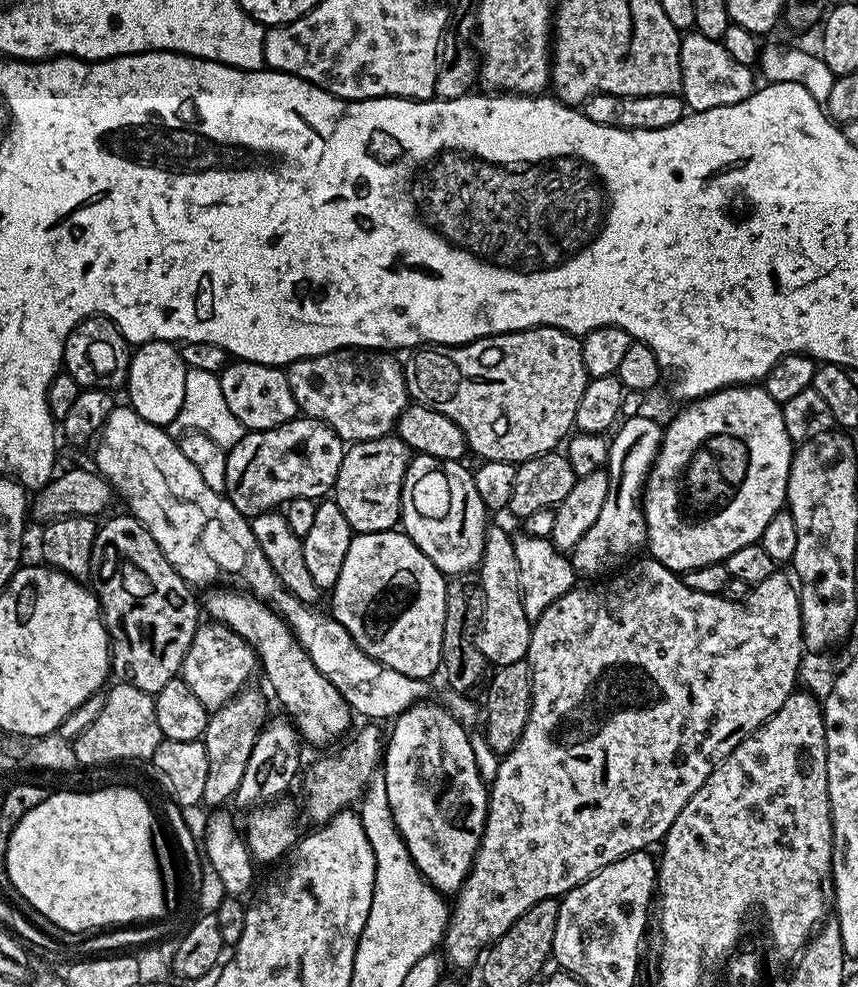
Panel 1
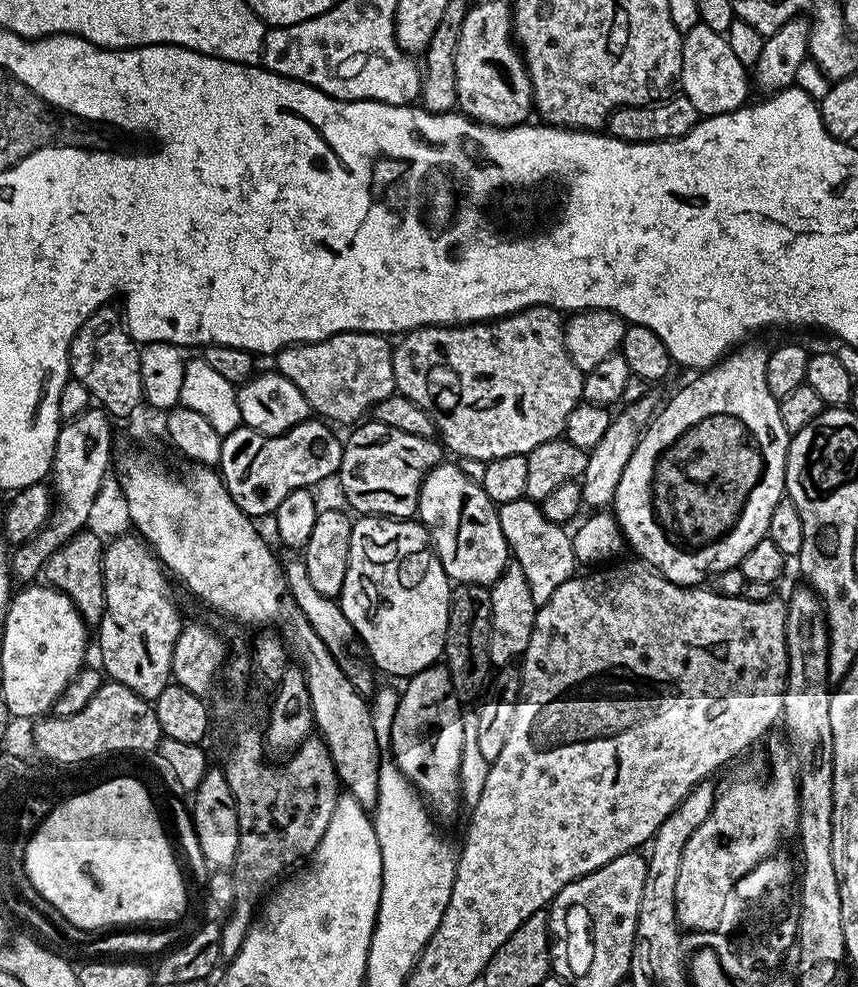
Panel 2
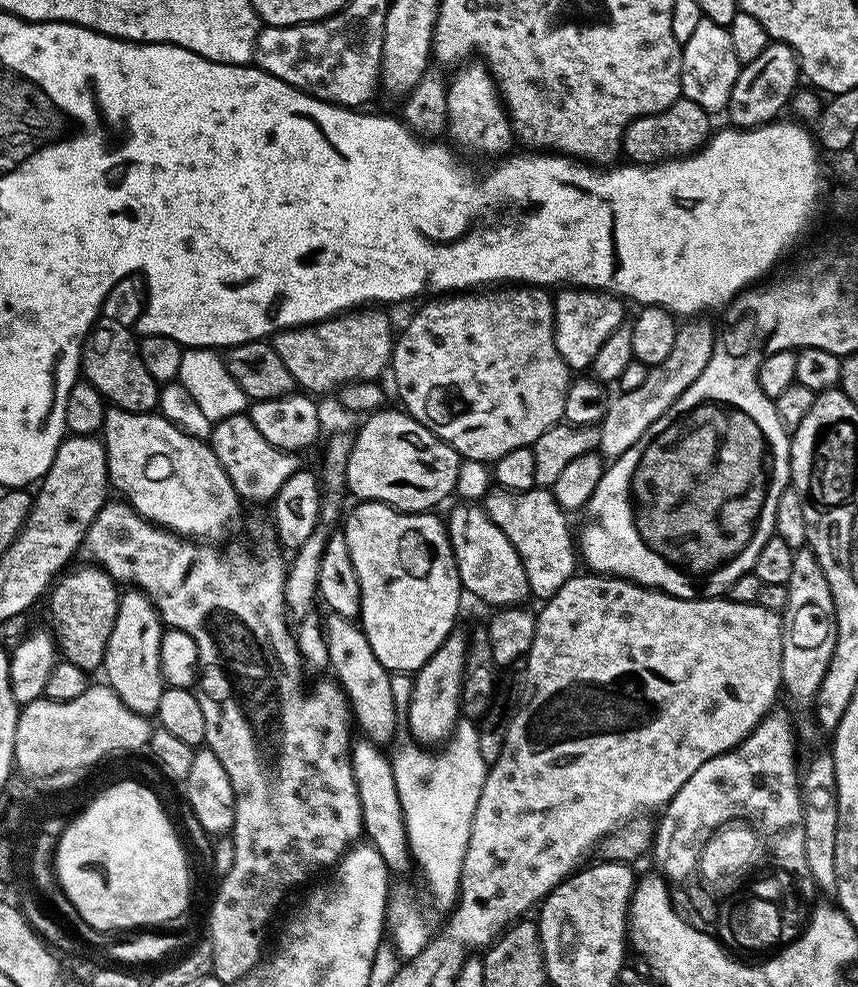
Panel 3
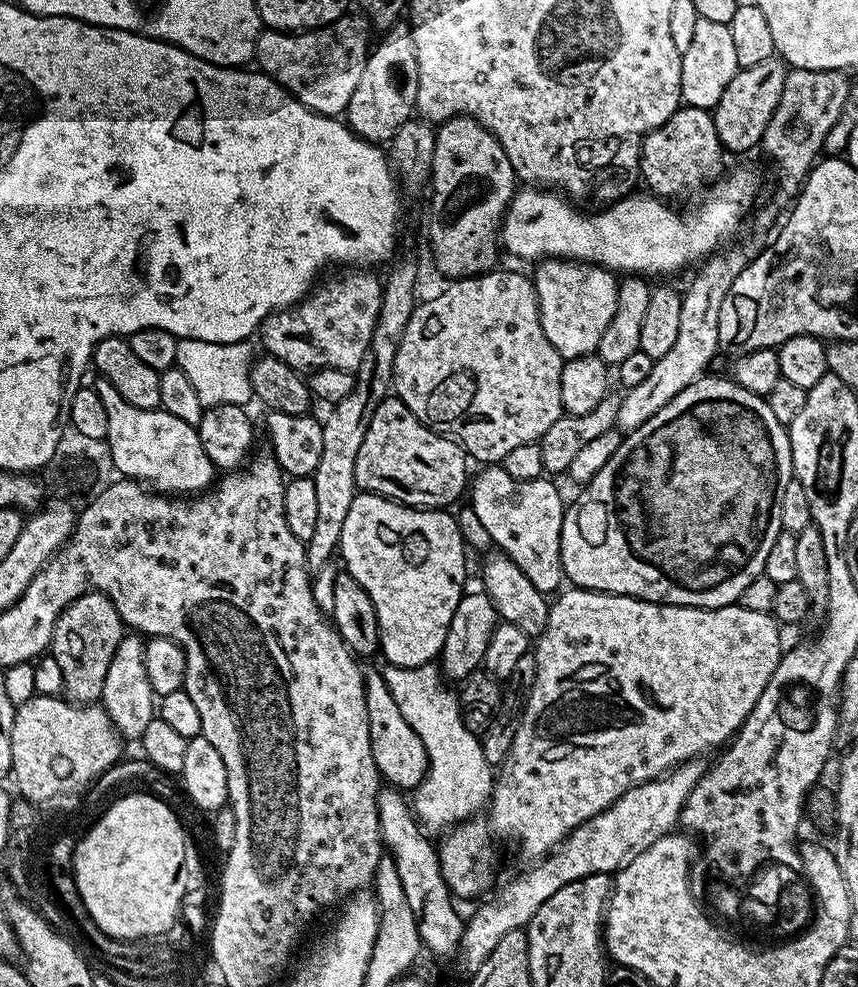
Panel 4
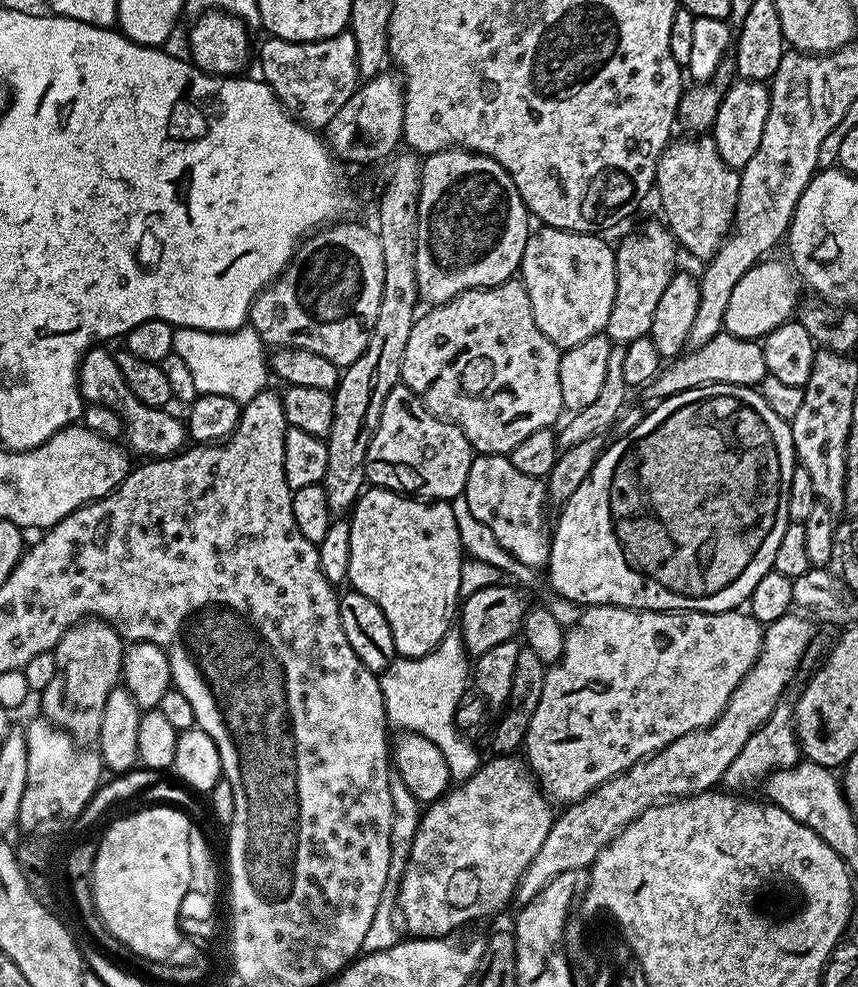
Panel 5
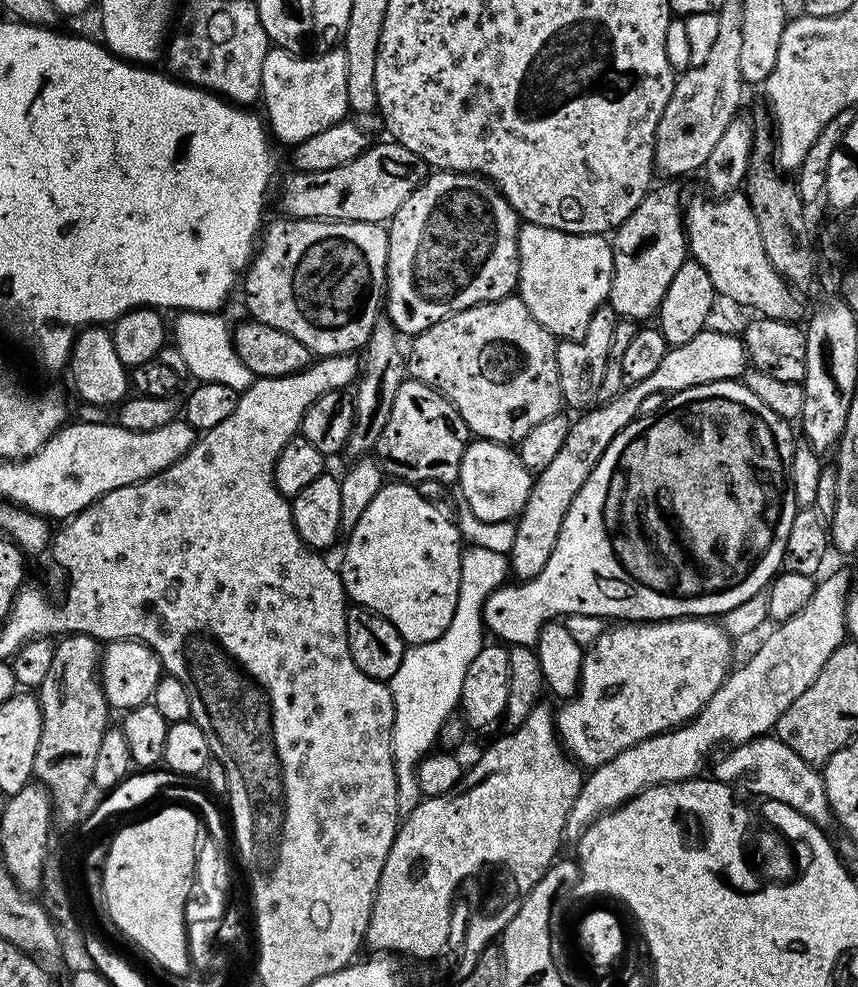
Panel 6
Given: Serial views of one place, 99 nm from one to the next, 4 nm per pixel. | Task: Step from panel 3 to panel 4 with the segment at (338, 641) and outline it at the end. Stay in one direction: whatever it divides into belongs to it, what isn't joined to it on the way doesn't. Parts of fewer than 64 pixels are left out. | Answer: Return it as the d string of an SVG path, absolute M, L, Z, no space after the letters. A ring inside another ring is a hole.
M379 671L364 672L364 689L366 690L366 712L370 718L372 757L381 777L397 790L419 788L425 774L428 773L428 755L426 746L422 746L422 738L418 738L418 734L414 734L406 718L402 718L398 710L398 702L394 702L383 675Z

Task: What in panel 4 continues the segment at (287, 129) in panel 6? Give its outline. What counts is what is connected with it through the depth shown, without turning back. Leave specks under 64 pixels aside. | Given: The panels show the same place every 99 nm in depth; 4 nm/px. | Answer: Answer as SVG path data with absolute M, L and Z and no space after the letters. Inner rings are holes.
M352 10L340 16L334 22L324 24L320 28L310 28L299 32L282 32L279 30L261 31L260 37L256 39L256 54L254 57L259 71L276 80L280 85L295 98L302 102L310 110L314 110L323 116L339 117L345 111L362 79L362 70L366 70L370 43L368 39L374 36L373 29L368 23L367 16L359 11Z

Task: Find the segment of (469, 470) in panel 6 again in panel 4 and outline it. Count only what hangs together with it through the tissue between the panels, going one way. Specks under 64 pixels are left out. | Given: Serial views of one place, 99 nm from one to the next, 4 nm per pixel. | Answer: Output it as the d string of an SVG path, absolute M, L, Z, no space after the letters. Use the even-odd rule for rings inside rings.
M484 466L479 470L481 472L477 476L475 473L470 484L470 507L486 528L491 543L500 547L497 549L514 561L518 570L522 570L540 592L555 593L561 587L560 580L562 584L565 579L560 539L566 500L548 481L551 479L519 480L506 474L503 466Z

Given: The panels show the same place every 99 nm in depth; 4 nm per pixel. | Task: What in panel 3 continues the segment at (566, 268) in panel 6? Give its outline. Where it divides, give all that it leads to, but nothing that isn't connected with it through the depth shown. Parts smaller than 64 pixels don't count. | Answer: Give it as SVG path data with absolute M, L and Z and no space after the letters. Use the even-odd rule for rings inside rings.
M565 287L555 293L554 306L554 342L558 346L558 354L568 363L569 369L591 369L594 354L598 354L602 342L614 334L614 330L625 323L624 304L621 297L611 292L601 292L590 288Z

